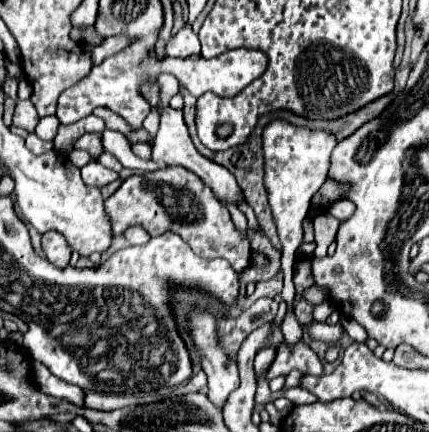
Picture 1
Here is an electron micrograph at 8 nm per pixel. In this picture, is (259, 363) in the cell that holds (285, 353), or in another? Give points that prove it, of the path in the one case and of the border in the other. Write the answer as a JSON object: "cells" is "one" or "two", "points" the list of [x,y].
{"cells":"two","points":[[265,377],[268,368],[270,368],[275,358],[275,347]]}

